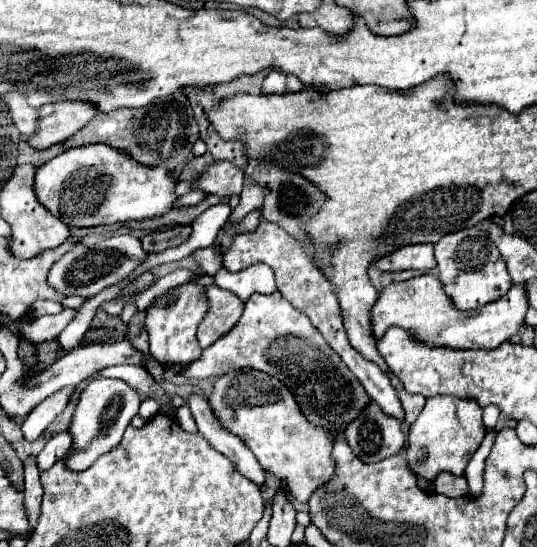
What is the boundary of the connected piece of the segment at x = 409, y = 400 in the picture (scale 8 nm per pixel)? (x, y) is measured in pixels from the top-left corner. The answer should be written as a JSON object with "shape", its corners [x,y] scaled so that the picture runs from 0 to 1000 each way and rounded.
{"shape":[[[721,678],[721,686],[724,686],[724,693],[728,693],[728,700],[732,700],[732,707],[736,707],[736,715],[739,715],[747,737],[750,737],[750,748],[754,748],[754,773],[765,777],[765,773],[780,762],[784,748],[791,744],[791,726],[788,726],[788,722],[765,722],[765,718],[758,718],[758,715],[750,711],[750,704],[743,700],[743,693],[736,693],[736,686],[728,686],[724,678]]]}

